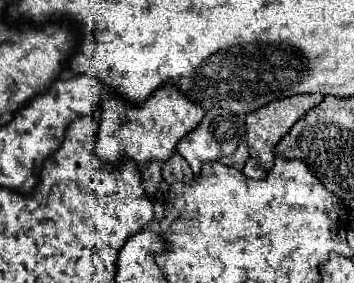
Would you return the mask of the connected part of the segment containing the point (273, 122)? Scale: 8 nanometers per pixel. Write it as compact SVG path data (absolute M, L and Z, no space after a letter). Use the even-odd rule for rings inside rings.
M301 94L301 96L289 96L283 100L275 100L251 114L247 114L245 126L247 126L247 144L249 144L249 154L255 160L261 160L265 170L271 170L273 166L273 156L275 156L275 146L277 142L291 130L291 126L305 116L311 108L315 108L323 100L323 94Z

